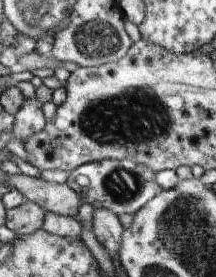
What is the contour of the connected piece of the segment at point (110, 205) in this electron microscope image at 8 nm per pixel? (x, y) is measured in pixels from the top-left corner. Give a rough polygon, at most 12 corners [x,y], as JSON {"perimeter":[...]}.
{"perimeter":[[135,159],[85,163],[67,184],[94,209],[135,214],[164,190]]}

